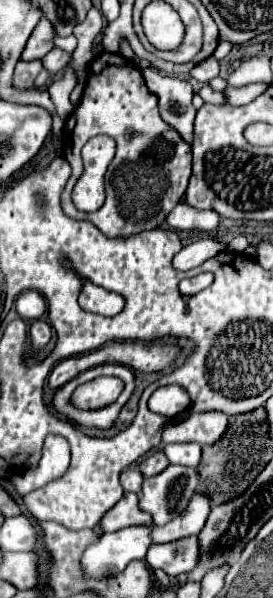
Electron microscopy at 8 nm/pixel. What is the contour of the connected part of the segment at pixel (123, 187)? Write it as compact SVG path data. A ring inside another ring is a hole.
M102 52L90 64L90 76L84 86L80 104L74 108L66 124L72 130L70 140L64 144L64 156L72 166L72 176L66 184L76 184L82 174L80 150L84 142L98 134L106 134L116 142L116 156L106 172L106 202L100 210L84 214L74 210L70 194L62 190L62 210L74 220L88 220L106 236L132 236L142 230L152 230L164 224L168 212L180 202L186 192L192 150L190 144L168 126L158 112L158 98L148 92L142 72L132 60L120 54Z

